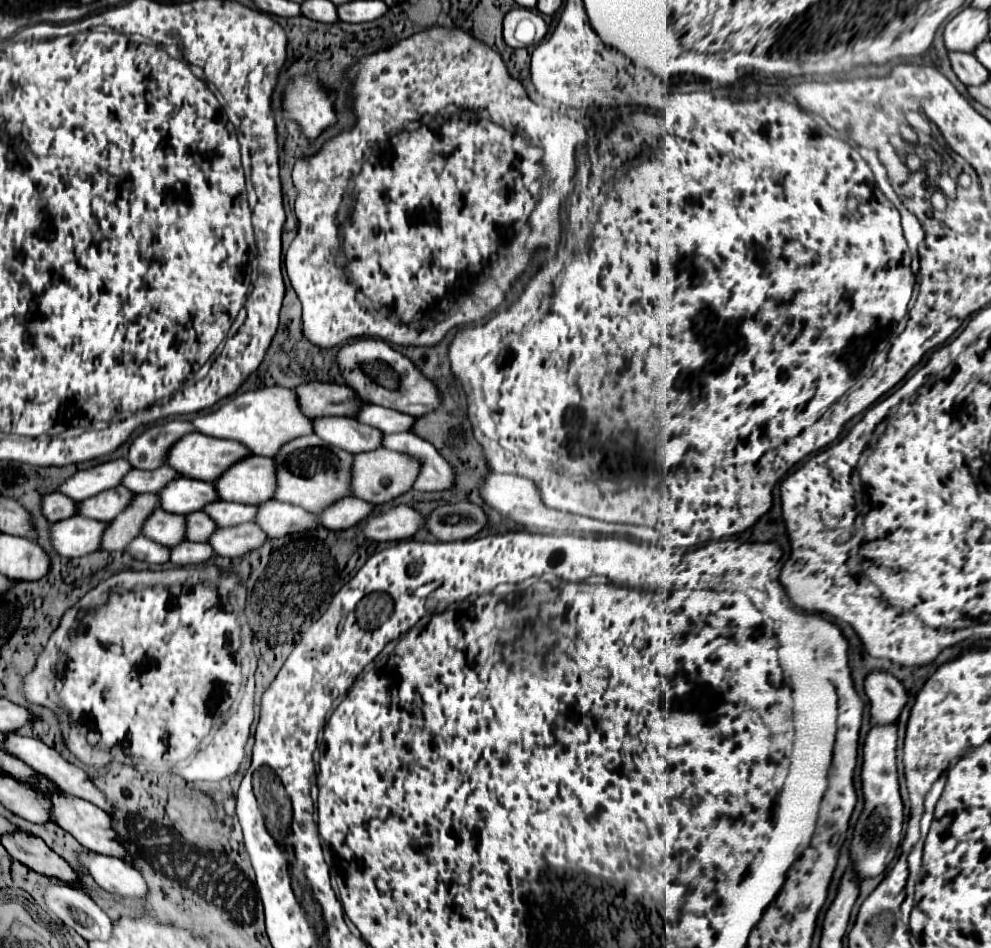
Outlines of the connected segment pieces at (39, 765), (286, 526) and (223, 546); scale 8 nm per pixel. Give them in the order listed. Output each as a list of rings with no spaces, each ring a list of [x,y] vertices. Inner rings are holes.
[[[6,732],[4,734],[4,750],[10,754],[10,756],[16,756],[18,760],[22,760],[24,764],[28,764],[34,772],[50,778],[60,790],[64,790],[66,794],[72,794],[72,796],[80,796],[92,804],[98,804],[100,808],[104,808],[104,794],[100,794],[100,790],[96,790],[90,782],[90,778],[86,776],[86,772],[74,764],[68,764],[54,748],[46,746],[42,740],[38,738],[30,738],[30,736],[20,736],[18,732]]]
[[[268,500],[258,506],[254,522],[270,536],[280,538],[284,534],[292,534],[296,530],[312,530],[318,528],[316,516],[306,512],[304,508],[284,504],[278,500]]]
[[[246,522],[246,524],[216,528],[210,534],[208,544],[214,548],[216,554],[236,558],[250,550],[260,548],[266,540],[268,540],[268,536],[254,522]]]

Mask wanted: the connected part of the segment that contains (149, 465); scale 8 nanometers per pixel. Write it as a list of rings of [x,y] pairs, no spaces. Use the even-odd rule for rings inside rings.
[[[182,420],[152,424],[130,444],[128,462],[140,470],[158,468],[164,464],[164,450],[168,450],[168,446],[176,442],[180,434],[188,434],[188,432],[194,432],[194,430],[192,426],[188,426],[188,422],[182,422]]]

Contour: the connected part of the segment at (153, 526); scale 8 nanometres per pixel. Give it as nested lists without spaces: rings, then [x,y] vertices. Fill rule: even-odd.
[[[156,508],[142,524],[142,536],[162,544],[162,546],[176,546],[184,540],[184,516],[168,514],[160,508]]]

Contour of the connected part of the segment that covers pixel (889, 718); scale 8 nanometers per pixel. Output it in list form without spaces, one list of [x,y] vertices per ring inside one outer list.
[[[870,672],[864,690],[870,700],[870,726],[894,724],[908,700],[902,682],[886,672]]]

